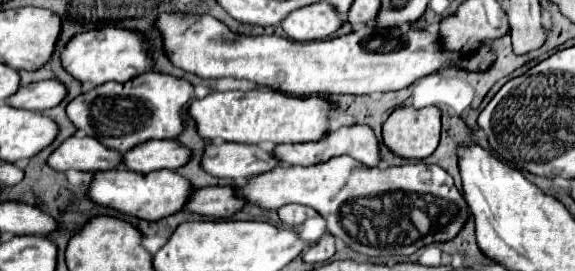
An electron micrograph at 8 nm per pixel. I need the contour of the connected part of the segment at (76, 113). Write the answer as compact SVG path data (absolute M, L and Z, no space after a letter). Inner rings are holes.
M149 72L135 76L129 84L105 82L77 96L67 104L67 116L77 130L97 138L107 148L125 154L147 140L175 140L185 128L181 110L189 100L193 100L193 84L185 78Z

